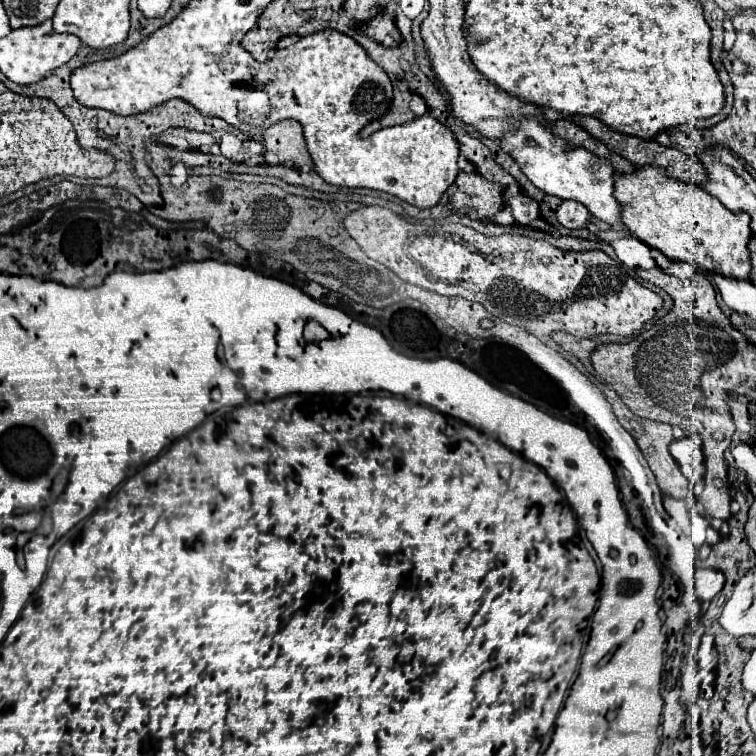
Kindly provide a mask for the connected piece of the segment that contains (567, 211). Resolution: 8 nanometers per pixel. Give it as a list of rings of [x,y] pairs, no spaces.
[[[563,200],[559,204],[559,208],[555,210],[555,218],[557,222],[563,226],[563,228],[569,228],[569,230],[575,230],[575,228],[583,228],[587,224],[587,218],[589,218],[589,210],[585,206],[581,206],[579,202],[573,202],[573,200]]]

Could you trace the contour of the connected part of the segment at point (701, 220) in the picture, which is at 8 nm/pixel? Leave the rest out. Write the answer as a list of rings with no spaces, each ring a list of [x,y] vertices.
[[[639,166],[629,174],[615,172],[613,180],[613,196],[621,206],[621,222],[635,238],[671,260],[689,262],[701,270],[737,280],[749,276],[749,214],[733,214],[701,186],[665,178],[665,170],[657,166]]]

